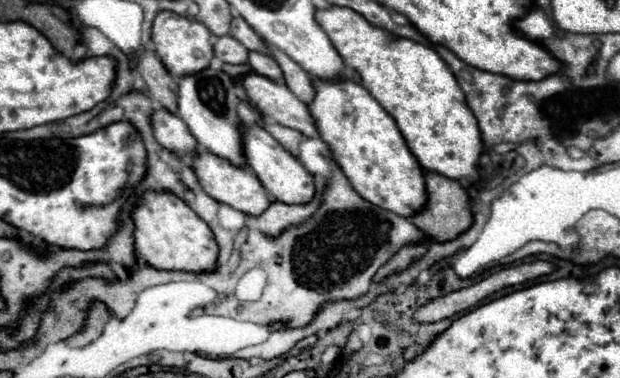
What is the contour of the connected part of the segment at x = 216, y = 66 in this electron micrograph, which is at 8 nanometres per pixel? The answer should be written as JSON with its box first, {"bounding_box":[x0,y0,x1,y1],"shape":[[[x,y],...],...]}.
{"bounding_box":[208,37,248,71],"shape":[[[218,37],[214,43],[214,57],[208,69],[221,71],[224,64],[244,65],[248,63],[248,49],[234,37]]]}

